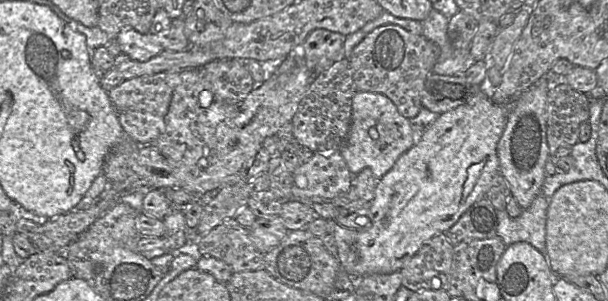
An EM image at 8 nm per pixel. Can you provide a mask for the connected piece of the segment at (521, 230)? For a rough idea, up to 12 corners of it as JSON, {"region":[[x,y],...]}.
{"region":[[539,193],[520,216],[498,210],[506,246],[527,242],[547,257],[549,198]]}

